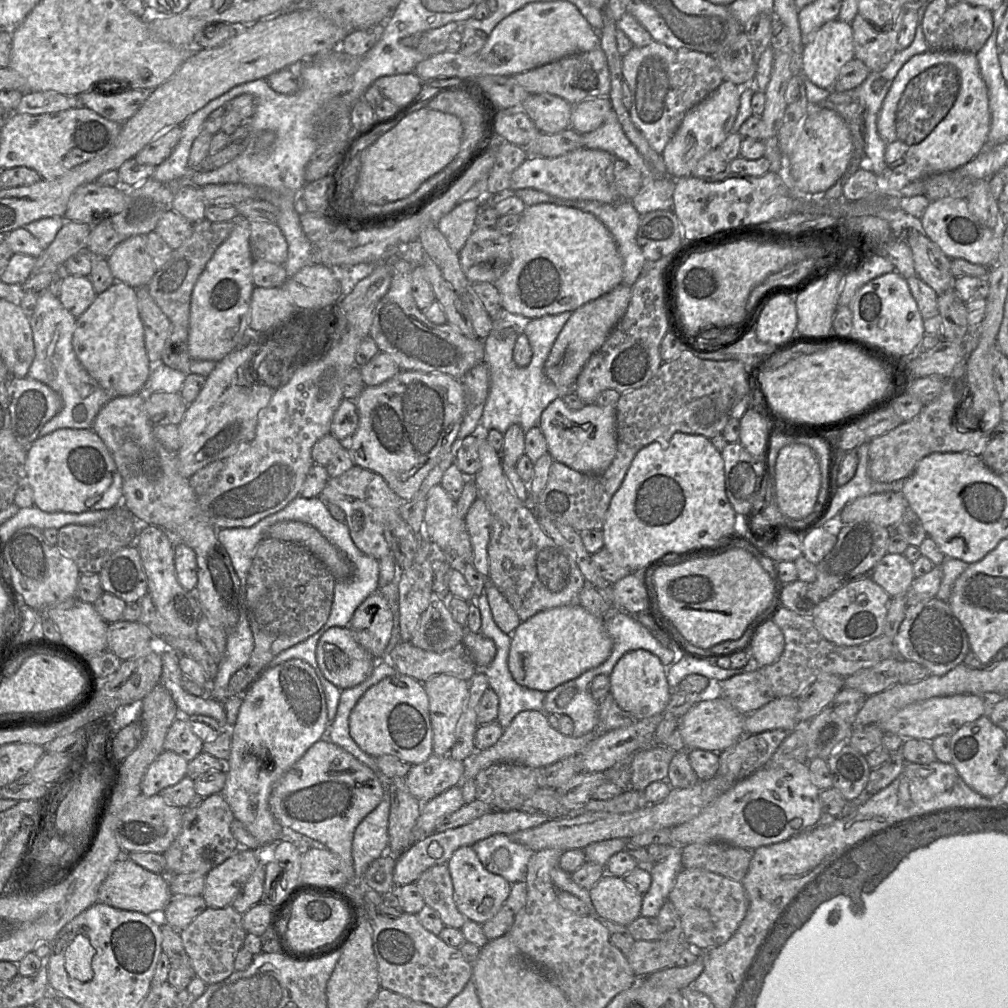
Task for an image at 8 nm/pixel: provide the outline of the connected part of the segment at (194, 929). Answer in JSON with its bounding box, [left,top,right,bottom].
[179,905,246,985]

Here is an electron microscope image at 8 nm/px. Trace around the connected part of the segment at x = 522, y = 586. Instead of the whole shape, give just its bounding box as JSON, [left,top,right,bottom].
[472,424,586,622]

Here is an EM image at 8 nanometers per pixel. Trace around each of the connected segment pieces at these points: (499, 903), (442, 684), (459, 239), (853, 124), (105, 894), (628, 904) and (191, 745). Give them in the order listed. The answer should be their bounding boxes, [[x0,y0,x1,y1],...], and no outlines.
[[447,846,512,925],[422,674,469,756],[437,200,478,252],[811,89,866,199],[98,857,173,917],[589,873,643,926],[163,719,203,762]]

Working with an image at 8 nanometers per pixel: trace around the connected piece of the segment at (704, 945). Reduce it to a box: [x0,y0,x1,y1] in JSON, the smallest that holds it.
[669,868,748,952]

